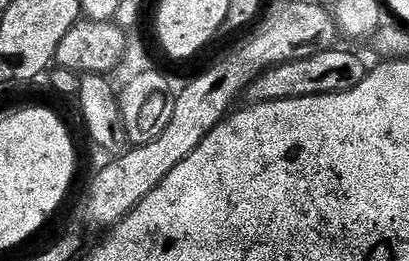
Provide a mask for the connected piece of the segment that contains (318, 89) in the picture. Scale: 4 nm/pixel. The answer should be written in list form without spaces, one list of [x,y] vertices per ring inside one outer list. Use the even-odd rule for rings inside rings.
[[[333,49],[311,55],[298,61],[286,61],[269,71],[263,71],[248,87],[246,92],[249,100],[257,103],[269,103],[279,99],[297,99],[298,97],[314,97],[330,93],[346,93],[354,89],[365,77],[366,66],[352,51]]]

